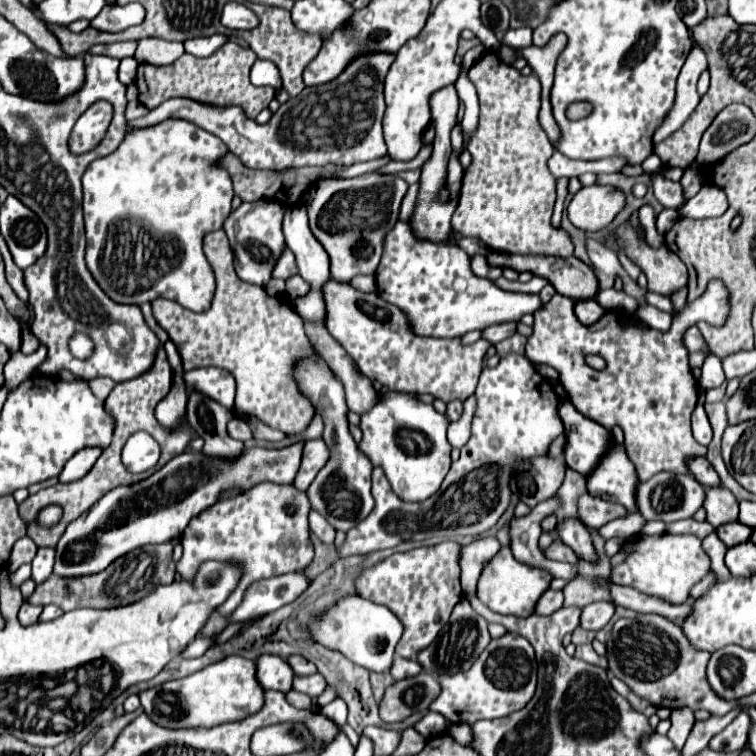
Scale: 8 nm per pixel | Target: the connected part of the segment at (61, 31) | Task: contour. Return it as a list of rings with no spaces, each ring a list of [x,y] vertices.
[[[50,26],[52,32],[58,34],[58,40],[62,42],[64,52],[68,52],[70,56],[78,56],[82,52],[88,52],[88,34],[74,34],[68,28],[60,28],[60,26]]]

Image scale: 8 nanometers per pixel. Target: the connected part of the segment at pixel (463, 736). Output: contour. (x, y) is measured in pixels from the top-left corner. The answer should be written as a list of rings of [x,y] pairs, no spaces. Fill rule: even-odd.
[[[452,724],[448,728],[448,734],[462,746],[470,746],[472,744],[472,726],[464,726],[464,724]]]

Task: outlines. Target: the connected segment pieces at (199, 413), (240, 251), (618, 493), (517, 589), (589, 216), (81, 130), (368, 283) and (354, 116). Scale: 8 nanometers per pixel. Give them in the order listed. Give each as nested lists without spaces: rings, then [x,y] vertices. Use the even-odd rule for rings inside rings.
[[[192,392],[188,396],[186,418],[190,428],[194,428],[194,432],[204,438],[206,444],[202,452],[206,456],[230,460],[230,458],[240,458],[242,452],[246,450],[244,442],[232,440],[228,436],[226,424],[232,418],[232,414],[228,408],[222,408],[222,404],[218,404],[216,400],[200,392]]]
[[[258,200],[258,202],[244,202],[238,210],[232,210],[224,222],[224,230],[228,234],[230,246],[234,250],[236,260],[236,274],[250,284],[266,286],[272,280],[274,264],[278,262],[284,238],[282,238],[282,216],[284,206],[278,200]]]
[[[614,426],[612,436],[616,440],[614,448],[588,476],[588,492],[590,496],[602,500],[614,500],[616,504],[622,504],[628,512],[638,512],[638,504],[634,500],[634,492],[638,490],[636,486],[640,484],[638,472],[624,452],[622,428]]]
[[[502,548],[490,560],[490,566],[482,571],[477,584],[477,597],[494,612],[526,618],[534,612],[536,600],[548,590],[550,580],[552,580],[552,574],[548,574],[546,570],[530,568],[530,566],[514,560],[510,548]]]
[[[588,186],[582,188],[568,206],[568,218],[584,232],[596,232],[606,228],[626,206],[626,194],[612,186]]]
[[[106,100],[94,102],[74,124],[72,128],[72,136],[70,136],[70,152],[80,156],[86,154],[94,148],[94,144],[98,144],[100,140],[104,140],[106,130],[110,126],[112,120],[112,104]]]
[[[356,276],[350,284],[352,284],[354,288],[358,288],[358,290],[362,290],[362,292],[376,292],[374,276]]]
[[[366,52],[356,56],[332,82],[304,88],[302,94],[282,104],[268,124],[250,120],[238,106],[218,106],[188,98],[170,98],[128,126],[144,128],[166,118],[190,120],[192,124],[218,136],[228,146],[228,150],[234,152],[248,168],[284,170],[326,164],[352,166],[356,162],[374,160],[386,154],[386,144],[382,138],[386,102],[382,88],[392,62],[394,54],[390,52]]]

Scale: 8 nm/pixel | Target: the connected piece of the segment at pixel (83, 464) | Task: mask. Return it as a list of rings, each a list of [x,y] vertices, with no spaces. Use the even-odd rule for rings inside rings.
[[[96,446],[78,450],[78,452],[66,462],[66,466],[64,466],[64,470],[60,472],[58,480],[60,480],[60,482],[80,480],[80,478],[94,466],[94,462],[98,460],[100,454],[102,454],[102,448],[96,448]]]

